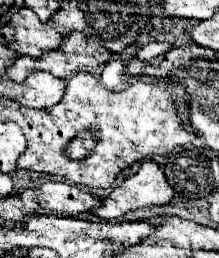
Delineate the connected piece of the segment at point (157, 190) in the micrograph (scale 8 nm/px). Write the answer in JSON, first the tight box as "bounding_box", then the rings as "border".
{"bounding_box":[94,161,174,219],"border":[[[144,161],[138,173],[126,177],[122,185],[102,199],[102,205],[94,207],[94,215],[102,219],[122,219],[124,213],[148,207],[148,205],[166,205],[174,197],[172,187],[168,185],[163,168],[154,161]]]}

